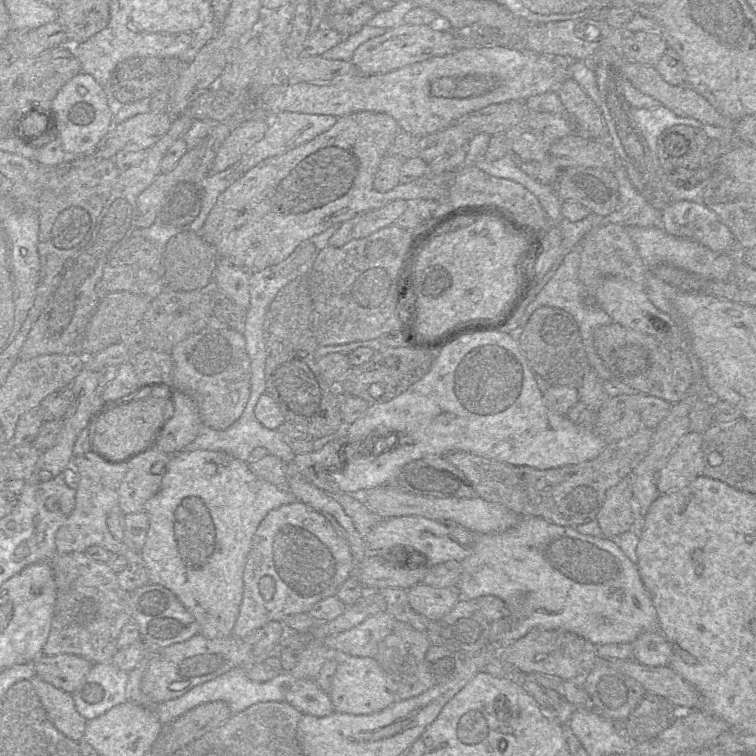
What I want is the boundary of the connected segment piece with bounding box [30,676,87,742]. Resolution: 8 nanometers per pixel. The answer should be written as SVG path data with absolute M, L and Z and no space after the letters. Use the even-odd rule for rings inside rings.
M38 676L31 678L30 682L53 725L69 739L80 742L87 720L77 711L72 695Z

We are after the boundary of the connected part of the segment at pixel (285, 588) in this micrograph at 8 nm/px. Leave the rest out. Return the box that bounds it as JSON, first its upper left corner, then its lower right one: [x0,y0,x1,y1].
[233,501,355,639]

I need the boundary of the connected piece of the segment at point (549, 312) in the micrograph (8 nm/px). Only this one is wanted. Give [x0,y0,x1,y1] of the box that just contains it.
[518,306,592,389]

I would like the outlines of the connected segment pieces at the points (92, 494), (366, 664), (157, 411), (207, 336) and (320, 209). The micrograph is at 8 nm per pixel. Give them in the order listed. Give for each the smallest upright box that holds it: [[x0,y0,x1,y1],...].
[[56,447,148,587],[328,657,397,715],[88,396,174,458],[171,327,251,430],[199,111,457,274]]

